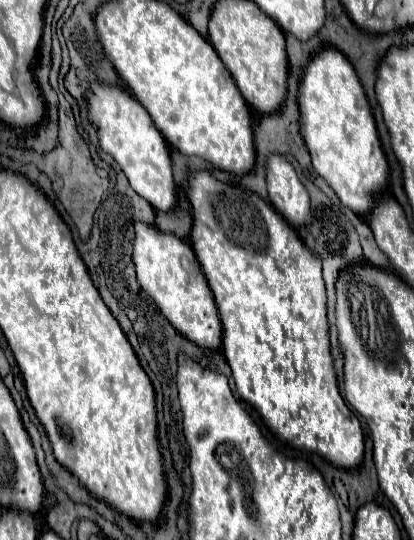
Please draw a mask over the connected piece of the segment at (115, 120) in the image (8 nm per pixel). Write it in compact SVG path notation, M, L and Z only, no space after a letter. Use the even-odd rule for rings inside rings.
M93 84L85 96L89 104L89 122L97 132L101 150L115 158L119 168L125 172L131 188L145 198L155 210L169 212L175 204L173 192L173 174L171 174L171 160L167 144L161 132L155 128L149 112L125 90L109 84ZM99 90L99 92L97 92ZM101 94L101 98L99 98Z

